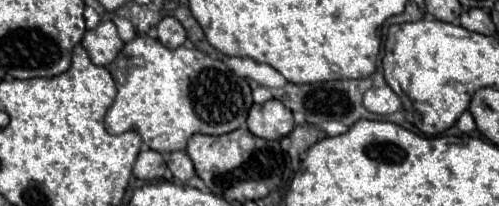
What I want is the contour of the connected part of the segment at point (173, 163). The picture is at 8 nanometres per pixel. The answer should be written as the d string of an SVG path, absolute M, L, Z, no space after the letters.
M171 152L169 160L167 160L167 168L181 182L187 182L189 178L195 176L195 168L193 168L193 162L187 156L187 152Z

